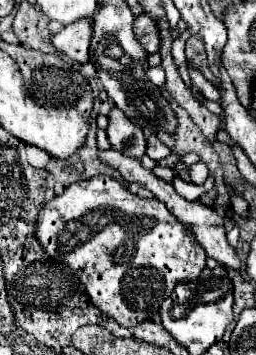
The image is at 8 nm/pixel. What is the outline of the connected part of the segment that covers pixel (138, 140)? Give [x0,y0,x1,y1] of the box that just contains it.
[107,108,145,158]

